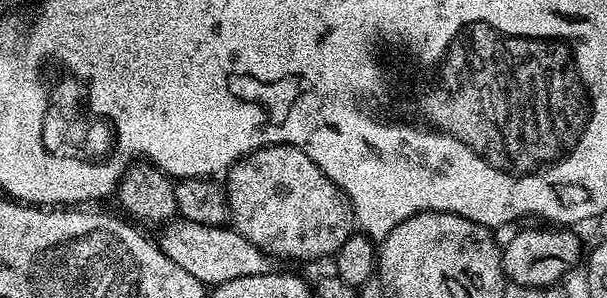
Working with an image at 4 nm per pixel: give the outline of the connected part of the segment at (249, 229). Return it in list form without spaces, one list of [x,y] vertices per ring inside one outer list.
[[[275,143],[268,147],[260,147],[258,151],[253,151],[248,157],[238,159],[235,166],[229,168],[224,176],[223,186],[225,188],[225,196],[229,202],[229,217],[233,230],[238,231],[243,237],[247,237],[247,241],[251,241],[251,245],[263,249],[263,253],[272,255],[274,260],[325,259],[328,255],[330,258],[336,256],[337,251],[343,245],[343,241],[347,241],[347,237],[354,234],[355,220],[353,217],[353,206],[350,205],[349,198],[341,192],[339,185],[335,185],[335,181],[331,181],[331,177],[327,177],[327,173],[323,173],[323,169],[319,169],[319,165],[315,165],[315,161],[311,161],[311,157],[307,157],[307,153],[303,153],[298,147],[292,147],[286,143]]]

